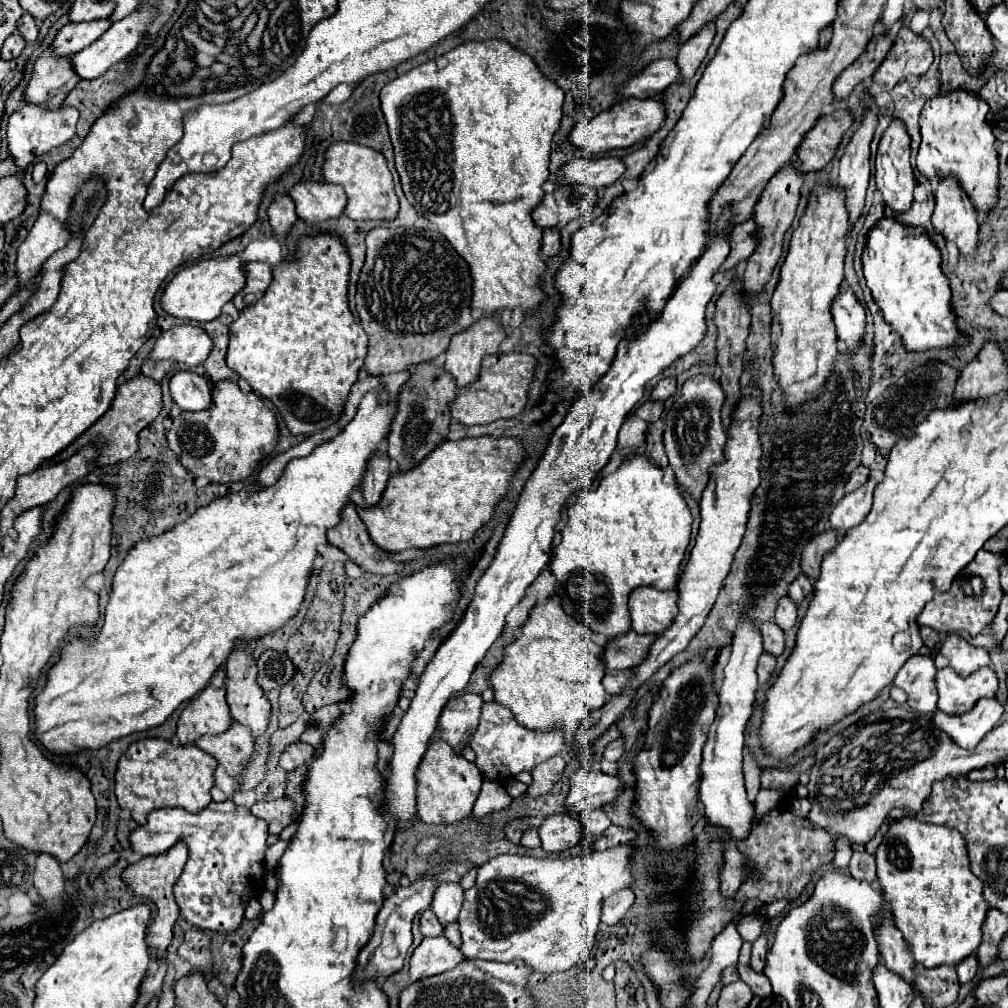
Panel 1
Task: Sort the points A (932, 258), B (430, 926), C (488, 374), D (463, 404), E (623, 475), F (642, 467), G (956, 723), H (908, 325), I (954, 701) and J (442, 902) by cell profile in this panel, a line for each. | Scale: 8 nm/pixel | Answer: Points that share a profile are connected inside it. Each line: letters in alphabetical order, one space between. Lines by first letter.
A H
B
C D
E F
G
I
J

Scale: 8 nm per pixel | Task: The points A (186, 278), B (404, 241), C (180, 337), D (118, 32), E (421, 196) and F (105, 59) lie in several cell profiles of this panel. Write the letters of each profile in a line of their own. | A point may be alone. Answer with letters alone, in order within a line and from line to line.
A
B
C
D F
E

